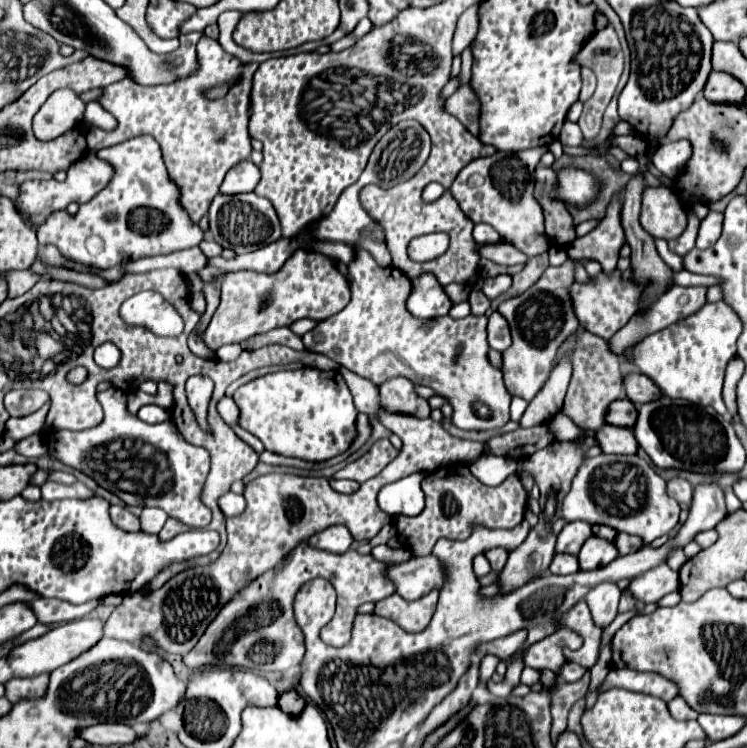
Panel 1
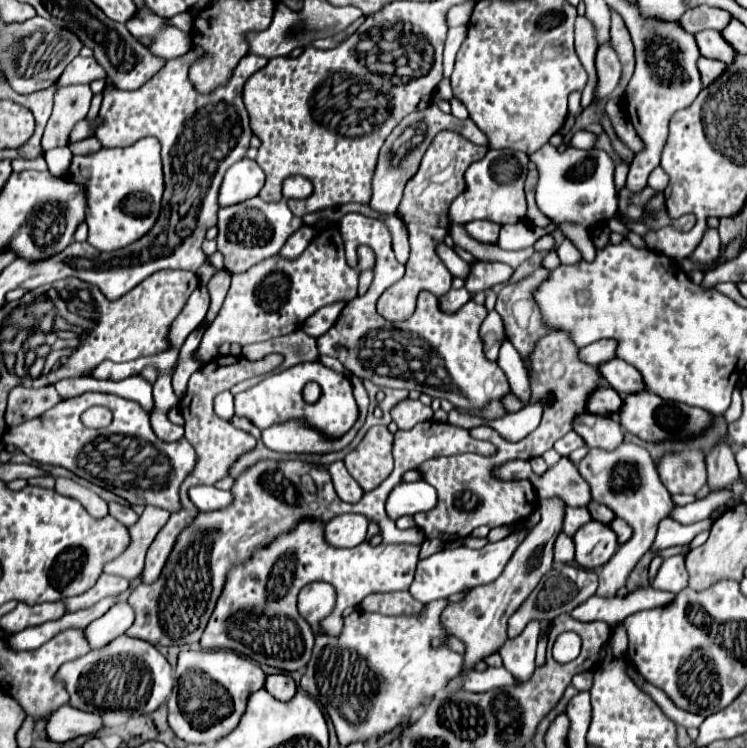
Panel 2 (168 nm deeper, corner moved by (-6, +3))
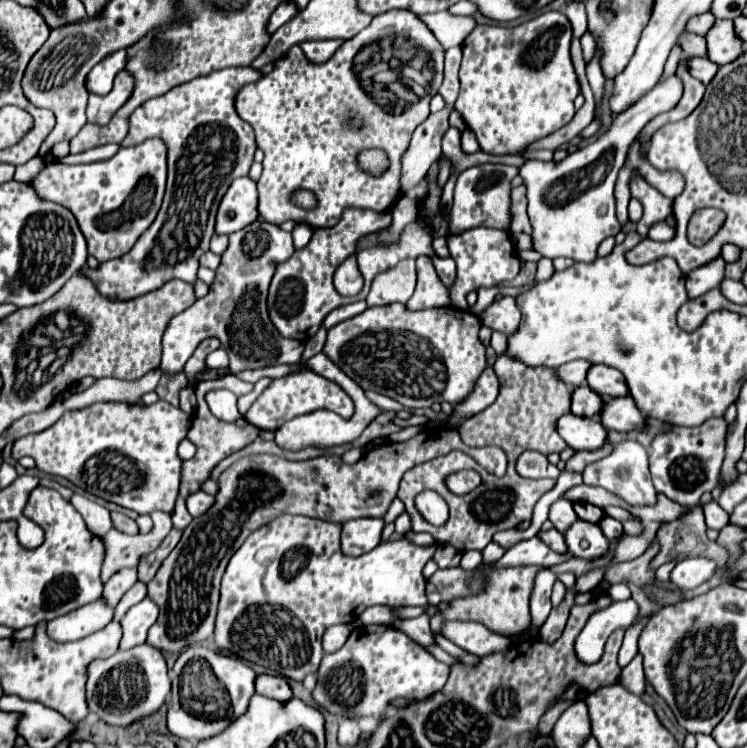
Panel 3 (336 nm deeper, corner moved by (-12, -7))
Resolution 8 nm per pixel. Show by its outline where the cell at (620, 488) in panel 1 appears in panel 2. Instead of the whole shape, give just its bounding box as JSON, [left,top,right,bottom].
[578,444,674,596]

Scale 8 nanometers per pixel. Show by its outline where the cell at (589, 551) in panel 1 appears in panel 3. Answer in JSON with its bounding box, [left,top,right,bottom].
[564,520,610,562]

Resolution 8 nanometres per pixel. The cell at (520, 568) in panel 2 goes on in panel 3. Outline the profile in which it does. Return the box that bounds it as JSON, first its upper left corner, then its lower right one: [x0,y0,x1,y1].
[430,566,540,636]

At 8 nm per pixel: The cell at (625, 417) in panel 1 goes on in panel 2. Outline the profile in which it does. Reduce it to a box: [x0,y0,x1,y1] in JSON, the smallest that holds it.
[586,386,622,416]

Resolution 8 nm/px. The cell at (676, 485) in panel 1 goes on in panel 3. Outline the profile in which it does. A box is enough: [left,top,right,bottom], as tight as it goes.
[648,418,728,506]

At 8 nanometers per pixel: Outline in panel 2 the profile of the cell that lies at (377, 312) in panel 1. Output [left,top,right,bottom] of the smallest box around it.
[318,214,510,410]

